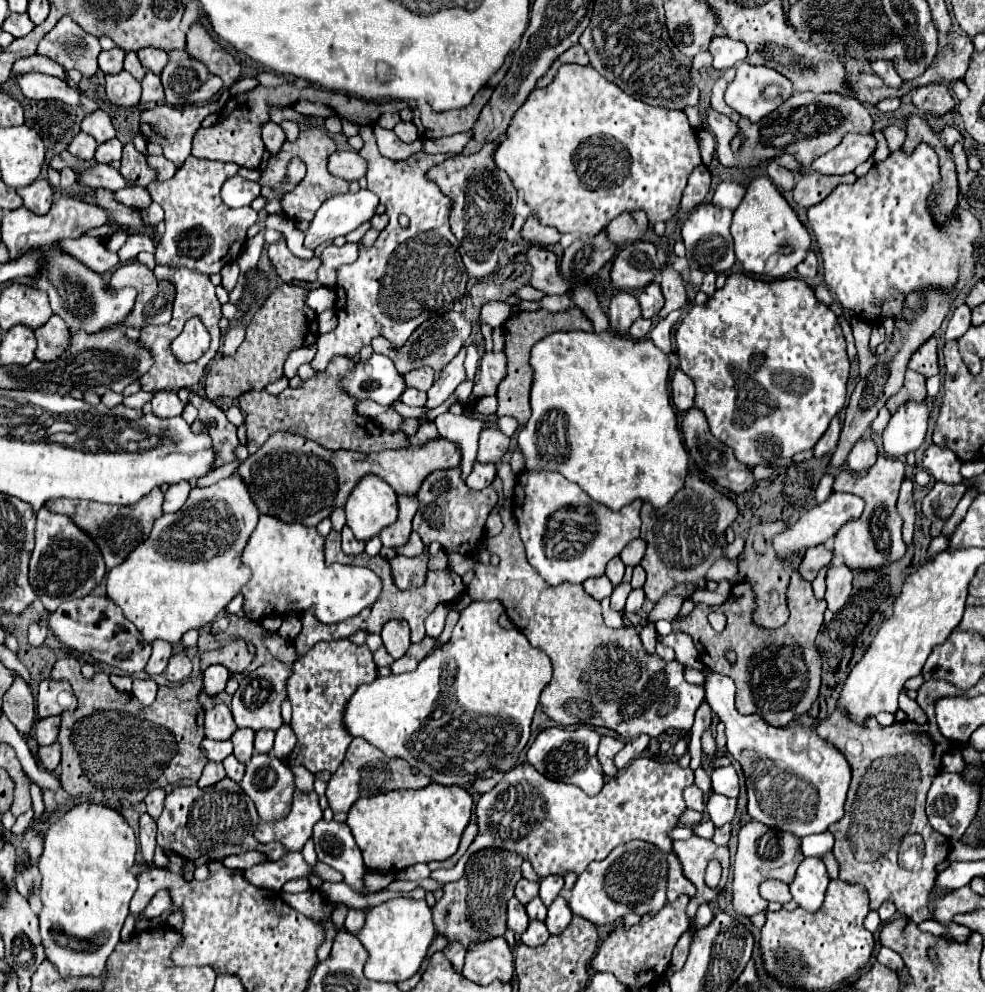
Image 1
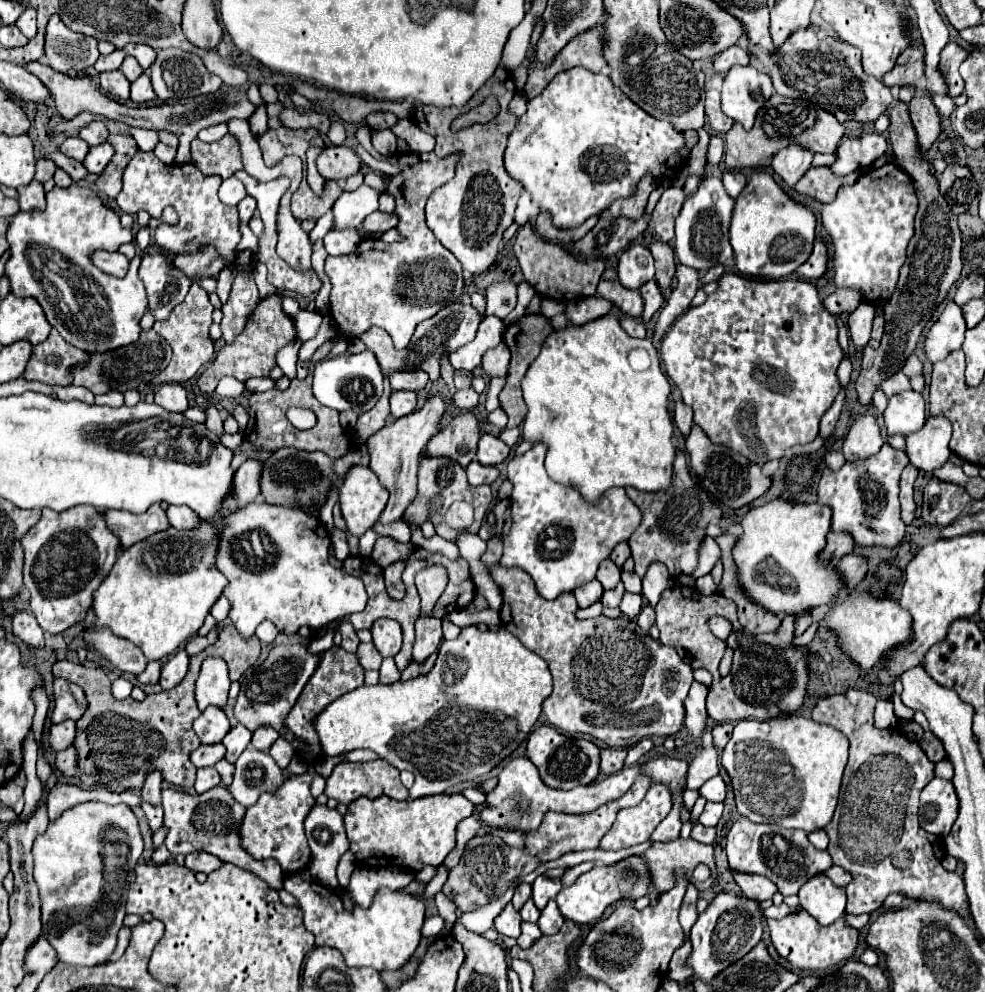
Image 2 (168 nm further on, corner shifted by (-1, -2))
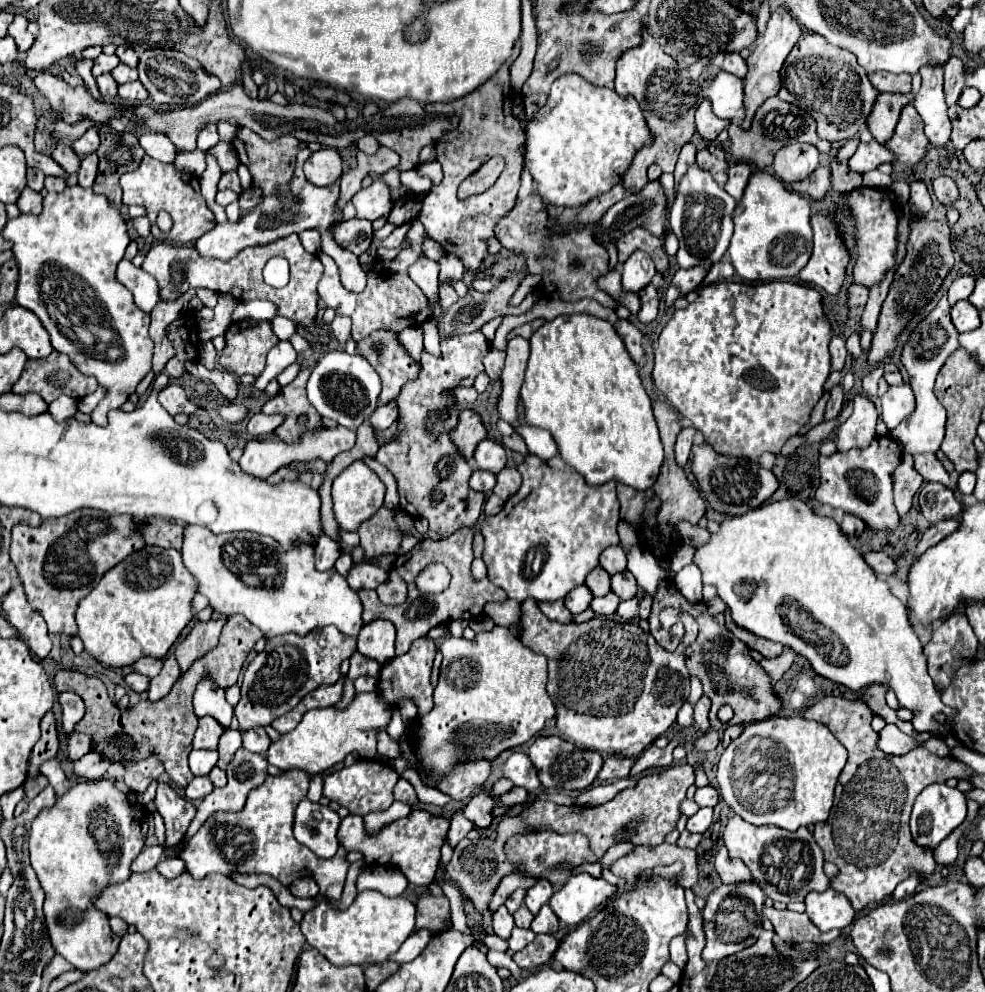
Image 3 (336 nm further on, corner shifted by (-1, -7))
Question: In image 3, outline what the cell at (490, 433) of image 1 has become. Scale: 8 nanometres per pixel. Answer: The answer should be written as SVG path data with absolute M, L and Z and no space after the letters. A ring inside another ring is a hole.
M487 438L487 440L479 442L479 446L475 450L475 462L477 462L479 470L489 470L493 474L499 474L507 462L505 448L499 442L493 442Z

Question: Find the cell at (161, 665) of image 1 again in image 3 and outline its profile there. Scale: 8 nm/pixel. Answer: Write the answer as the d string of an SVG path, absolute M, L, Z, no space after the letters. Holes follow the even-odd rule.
M131 672L125 676L125 682L129 688L133 688L135 692L147 692L147 686L149 686L149 678L143 676L143 674L137 674L137 672Z

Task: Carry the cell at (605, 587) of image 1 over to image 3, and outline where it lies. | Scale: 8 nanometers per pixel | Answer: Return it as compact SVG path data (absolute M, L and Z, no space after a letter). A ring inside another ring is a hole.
M579 586L579 588L571 590L571 594L567 594L567 598L565 598L565 606L567 606L573 614L581 614L583 610L589 608L591 598L593 598L591 590L587 590L587 586Z

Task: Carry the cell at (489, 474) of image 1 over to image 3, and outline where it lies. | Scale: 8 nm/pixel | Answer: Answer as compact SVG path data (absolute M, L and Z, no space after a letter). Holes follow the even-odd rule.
M475 470L473 476L469 478L469 486L477 492L491 492L495 486L495 474L485 472L485 470Z

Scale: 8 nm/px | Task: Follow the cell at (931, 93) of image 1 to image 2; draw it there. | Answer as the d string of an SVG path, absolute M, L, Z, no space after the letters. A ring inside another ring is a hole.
M915 95L907 105L909 105L911 123L917 133L919 151L921 151L921 155L927 155L933 141L941 133L941 117L939 117L935 105L931 105L927 95Z

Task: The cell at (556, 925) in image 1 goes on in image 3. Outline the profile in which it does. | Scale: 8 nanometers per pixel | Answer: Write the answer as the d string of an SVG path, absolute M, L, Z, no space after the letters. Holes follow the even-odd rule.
M547 904L541 906L539 914L531 922L531 930L535 934L555 934L559 930L559 918L555 916L555 912Z

